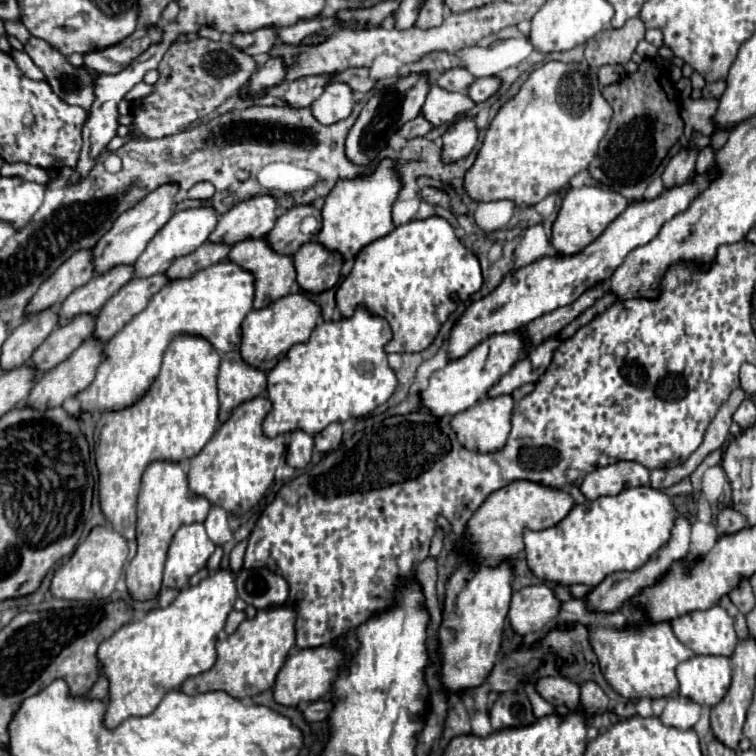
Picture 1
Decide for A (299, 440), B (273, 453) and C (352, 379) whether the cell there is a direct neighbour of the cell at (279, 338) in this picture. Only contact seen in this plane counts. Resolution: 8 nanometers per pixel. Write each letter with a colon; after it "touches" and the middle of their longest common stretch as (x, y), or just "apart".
A: apart
B: apart
C: touches (294, 344)

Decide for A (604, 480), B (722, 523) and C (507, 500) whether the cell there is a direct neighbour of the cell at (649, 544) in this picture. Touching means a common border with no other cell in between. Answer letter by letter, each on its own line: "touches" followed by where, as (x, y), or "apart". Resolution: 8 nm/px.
A: touches (618, 492)
B: apart
C: touches (542, 528)

